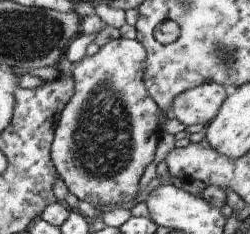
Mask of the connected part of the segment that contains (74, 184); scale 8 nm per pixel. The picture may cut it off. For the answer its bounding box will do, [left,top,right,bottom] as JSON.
[50,37,163,209]

